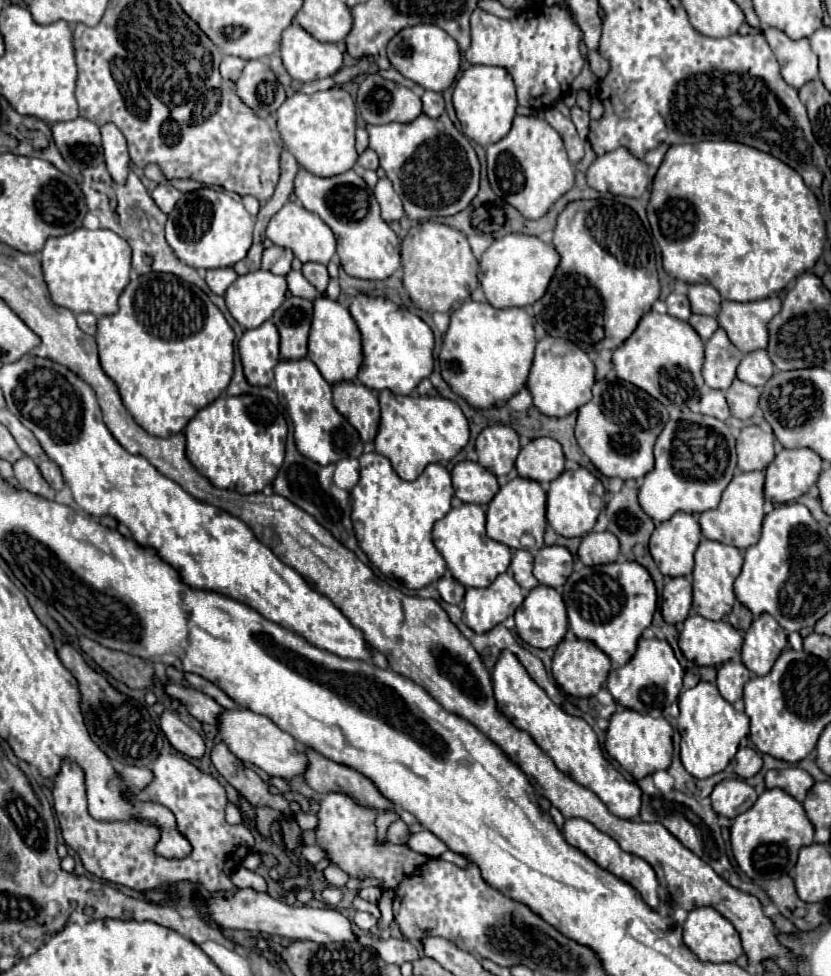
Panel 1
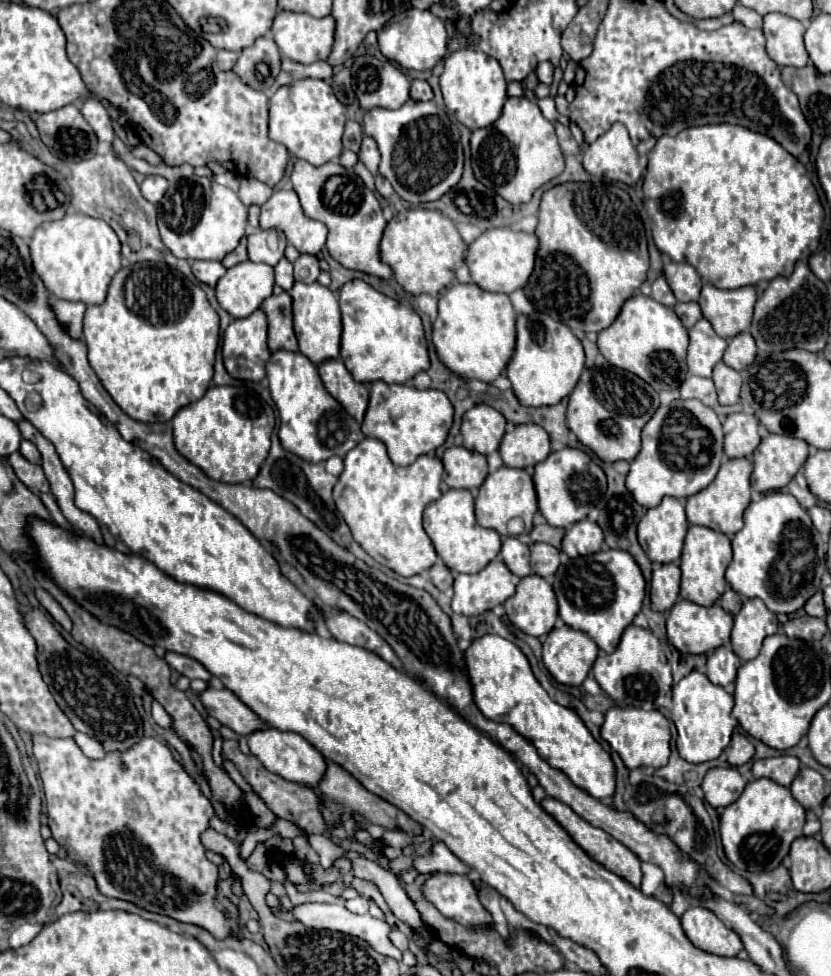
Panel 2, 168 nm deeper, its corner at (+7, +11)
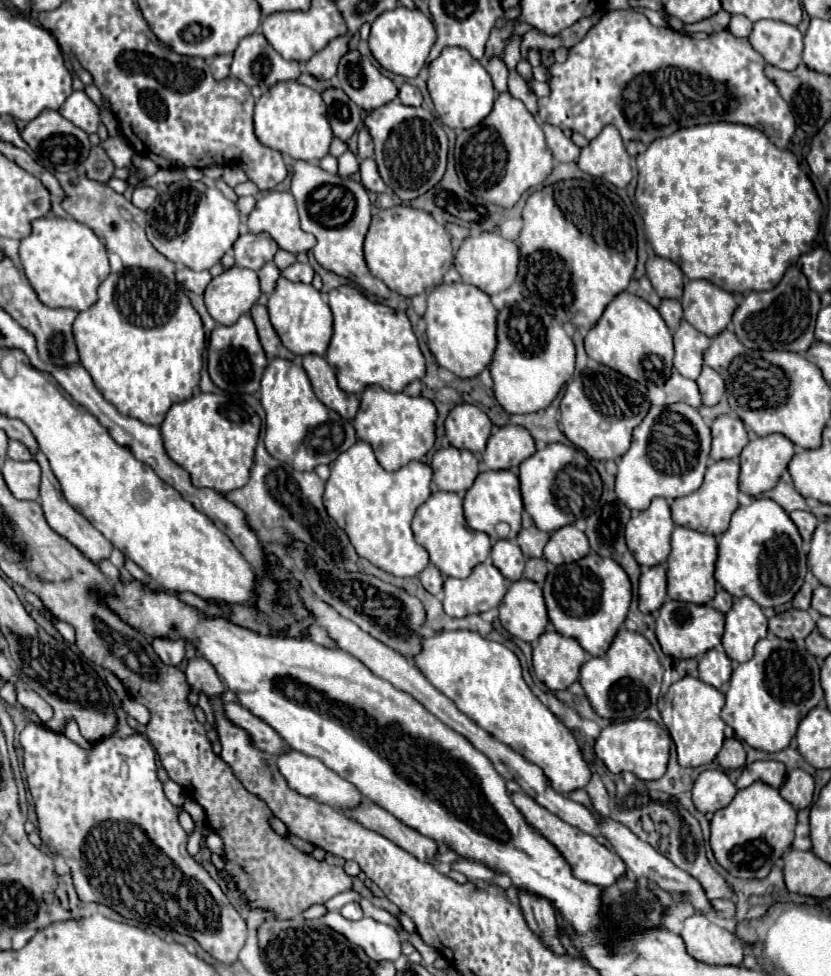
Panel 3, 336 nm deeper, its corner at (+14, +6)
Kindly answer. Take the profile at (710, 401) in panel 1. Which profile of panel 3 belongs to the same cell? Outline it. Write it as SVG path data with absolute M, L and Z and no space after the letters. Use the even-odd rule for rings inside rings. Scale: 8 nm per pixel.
M672 373L672 377L666 381L664 385L666 395L668 395L668 403L678 403L684 401L692 407L702 407L702 397L700 397L700 389L692 379L682 377L680 373Z

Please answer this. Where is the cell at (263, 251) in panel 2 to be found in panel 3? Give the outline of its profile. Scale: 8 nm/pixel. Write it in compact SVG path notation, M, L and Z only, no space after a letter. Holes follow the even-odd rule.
M246 233L234 243L236 265L258 271L264 263L270 263L278 251L278 243L268 233Z

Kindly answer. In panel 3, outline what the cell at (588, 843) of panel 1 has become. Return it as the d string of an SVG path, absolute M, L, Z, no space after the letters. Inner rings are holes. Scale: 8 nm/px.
M524 793L512 795L512 801L514 801L514 805L522 811L522 815L526 817L526 821L528 821L532 827L536 827L536 829L564 855L564 859L566 859L566 861L570 863L570 867L572 867L572 873L574 873L578 879L582 879L582 881L586 881L586 883L600 885L600 887L610 887L612 883L618 883L618 881L626 875L626 865L624 865L624 861L622 861L614 851L610 851L608 847L604 847L602 843L598 843L592 835L580 831L578 827L568 825L566 821L562 821L560 817L556 817L554 813L550 813L548 809L544 809L542 805L538 805L532 797L528 797L528 795L524 795Z

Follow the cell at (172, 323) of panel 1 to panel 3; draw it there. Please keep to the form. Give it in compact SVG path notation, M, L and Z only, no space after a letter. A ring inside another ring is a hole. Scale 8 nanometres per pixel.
M134 267L134 269L124 269L124 271L120 271L120 273L110 273L110 275L106 277L106 281L102 281L100 287L98 287L98 301L96 301L90 309L78 313L78 317L76 317L76 321L74 321L74 339L76 339L78 353L80 353L80 363L82 363L84 369L90 373L90 377L92 377L96 389L104 395L104 399L110 401L122 415L140 419L140 421L146 423L146 425L158 427L158 425L164 421L164 415L168 413L168 409L170 409L174 403L180 403L180 401L190 399L192 393L194 393L194 387L198 387L198 383L200 383L202 353L204 353L204 343L206 343L204 323L202 323L198 311L192 307L190 299L186 297L184 289L182 289L176 281L168 281L168 277L164 277L160 271Z

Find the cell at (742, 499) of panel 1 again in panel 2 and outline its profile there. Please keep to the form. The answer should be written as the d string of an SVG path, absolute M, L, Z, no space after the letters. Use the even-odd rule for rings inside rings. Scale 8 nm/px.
M749 458L725 460L721 464L715 480L707 488L703 488L701 492L687 498L685 512L687 512L689 524L707 526L707 528L723 532L727 536L739 532L743 528L743 510L751 502L751 486L749 486L751 470L753 470L753 462Z

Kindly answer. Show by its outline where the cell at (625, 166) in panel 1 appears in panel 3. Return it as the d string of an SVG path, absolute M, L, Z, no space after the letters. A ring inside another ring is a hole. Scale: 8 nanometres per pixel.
M606 125L602 133L582 147L578 167L594 177L606 179L612 175L612 185L626 187L632 181L630 155L616 127Z

